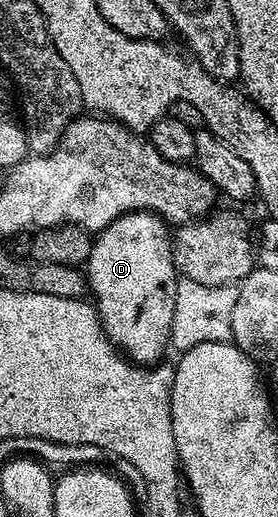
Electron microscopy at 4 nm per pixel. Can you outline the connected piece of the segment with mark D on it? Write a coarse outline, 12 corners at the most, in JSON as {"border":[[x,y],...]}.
{"border":[[123,213],[84,276],[135,365],[172,341],[180,278],[167,222]]}

